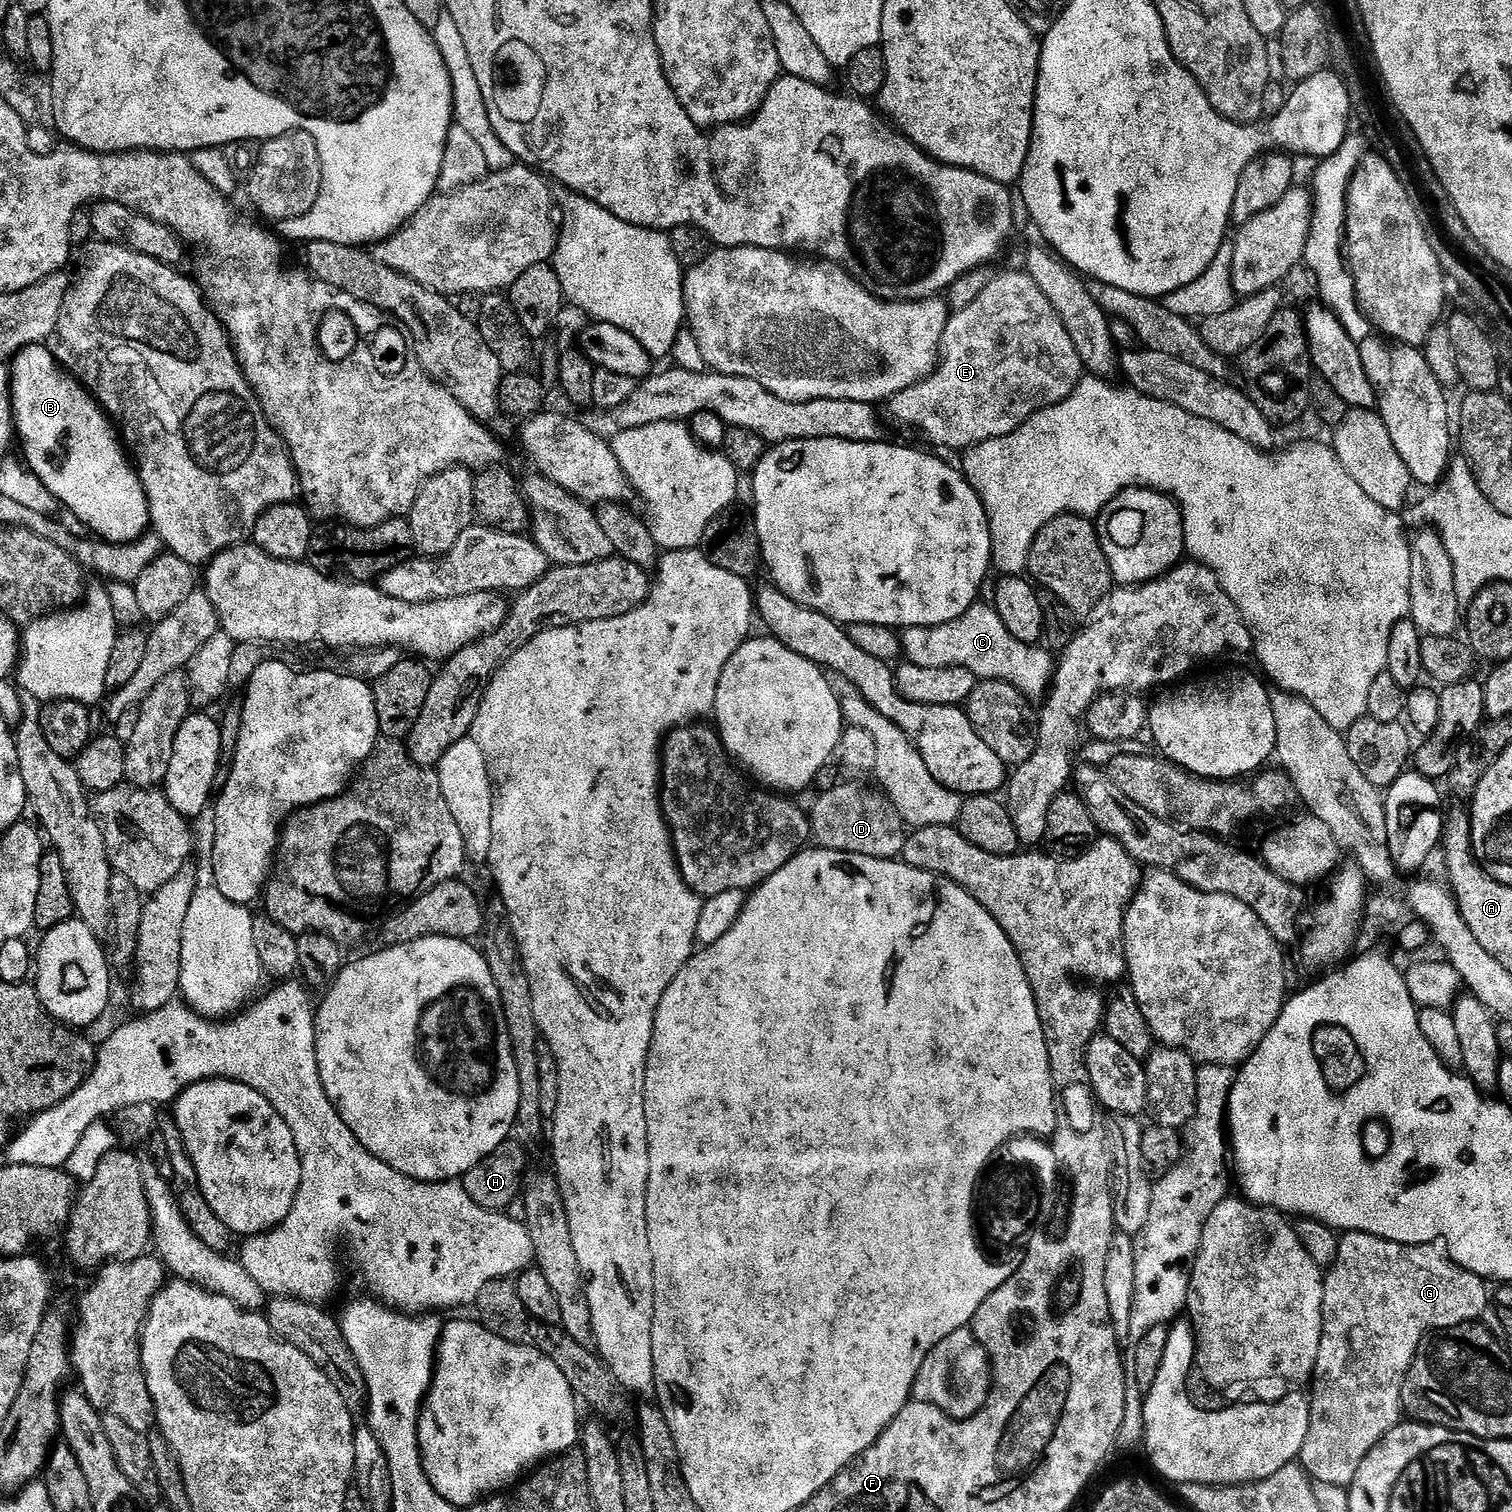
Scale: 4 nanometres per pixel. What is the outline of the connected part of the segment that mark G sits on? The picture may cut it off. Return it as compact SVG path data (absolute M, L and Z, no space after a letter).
M1365 1232L1343 1233L1336 1256L1324 1272L1322 1336L1311 1381L1310 1430L1298 1457L1309 1477L1317 1484L1351 1486L1366 1454L1401 1423L1402 1382L1420 1344L1437 1330L1479 1321L1488 1304L1490 1288L1484 1277L1455 1264L1436 1244L1403 1244Z

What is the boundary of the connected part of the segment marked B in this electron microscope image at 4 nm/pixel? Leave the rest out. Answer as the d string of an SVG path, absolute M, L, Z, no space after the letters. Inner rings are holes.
M31 344L23 348L10 364L12 375L13 413L16 415L18 440L24 443L27 467L84 524L93 528L95 535L111 544L125 544L137 540L150 528L150 510L146 490L114 427L95 396L56 360L51 347Z

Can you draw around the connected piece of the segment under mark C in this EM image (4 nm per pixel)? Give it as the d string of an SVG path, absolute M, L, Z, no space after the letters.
M977 602L954 622L942 626L914 626L899 633L900 650L905 661L922 667L966 667L981 680L1005 680L1029 698L1039 697L1049 687L1054 671L1054 656L1047 647L1018 642L998 618L988 602Z

